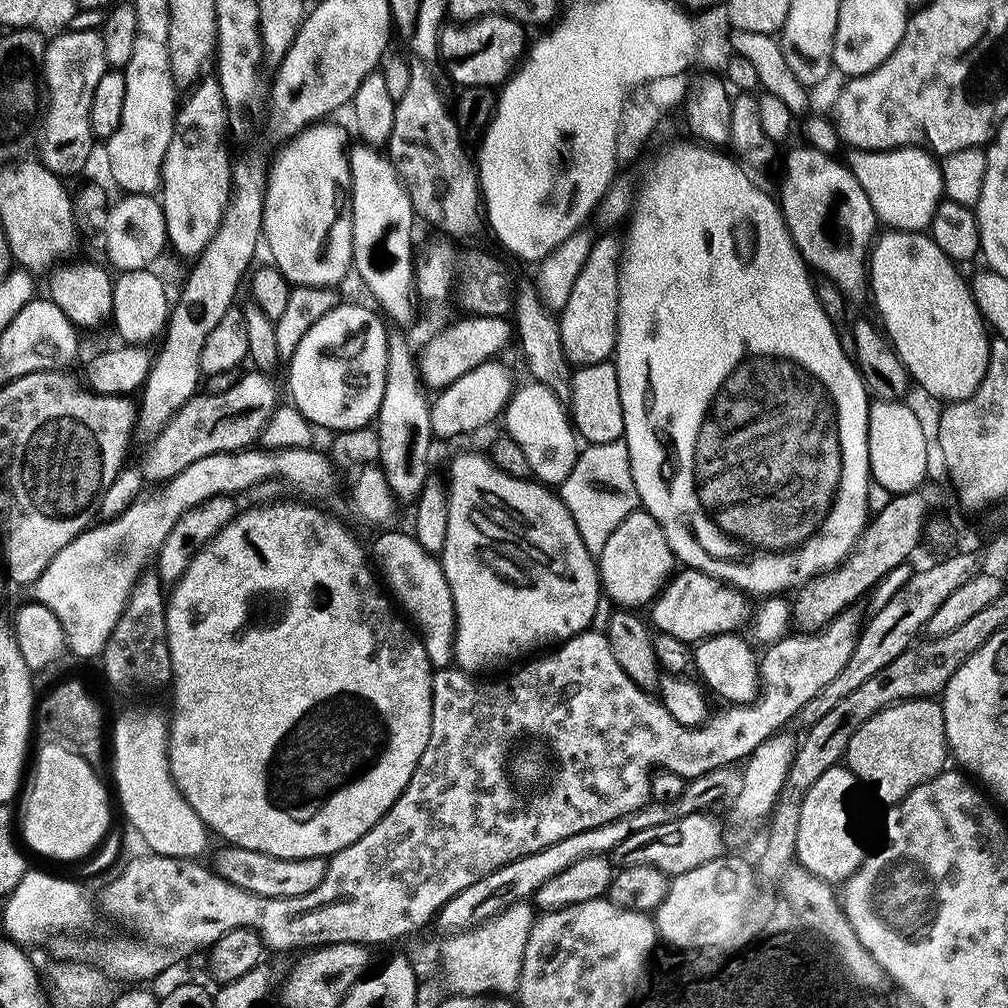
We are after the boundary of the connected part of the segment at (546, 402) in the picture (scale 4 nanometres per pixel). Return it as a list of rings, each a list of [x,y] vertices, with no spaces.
[[[527,382],[515,389],[502,413],[503,431],[526,454],[530,470],[537,481],[548,486],[558,486],[574,470],[578,455],[578,433],[566,411],[565,405],[544,384]]]

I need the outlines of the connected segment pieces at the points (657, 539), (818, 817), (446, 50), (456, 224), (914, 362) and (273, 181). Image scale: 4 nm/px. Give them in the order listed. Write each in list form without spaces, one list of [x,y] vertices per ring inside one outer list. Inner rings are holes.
[[[637,510],[631,512],[617,526],[614,534],[610,534],[606,546],[602,546],[600,551],[598,567],[600,569],[603,595],[607,599],[609,596],[614,602],[613,605],[619,606],[621,609],[640,610],[643,604],[645,606],[651,605],[656,597],[660,595],[664,585],[672,579],[677,564],[676,555],[670,550],[670,542],[666,542],[666,534],[658,521],[646,511]]]
[[[846,766],[826,770],[807,790],[801,806],[801,821],[798,822],[797,846],[808,851],[809,860],[803,861],[805,870],[825,880],[832,886],[852,879],[866,859],[860,832],[856,829],[856,816],[852,811],[860,804],[858,781]],[[857,788],[857,789],[856,789]]]
[[[489,15],[473,19],[472,21],[457,24],[458,26],[447,25],[440,35],[439,57],[444,60],[449,76],[462,88],[494,88],[503,85],[515,71],[517,64],[525,53],[528,41],[526,42],[525,27],[516,20],[508,19],[505,16]]]
[[[412,56],[407,59],[410,70],[409,85],[402,98],[396,103],[394,130],[388,143],[402,181],[410,196],[414,215],[436,226],[440,231],[456,238],[468,238],[483,227],[482,193],[480,190],[479,171],[464,146],[462,134],[454,120],[435,80],[431,77],[429,63]]]
[[[893,230],[885,231],[873,243],[868,266],[870,296],[871,299],[876,299],[876,312],[880,315],[879,323],[882,325],[883,335],[892,351],[904,363],[909,377],[915,383],[917,380],[939,402],[970,398],[970,394],[978,390],[990,363],[989,333],[986,331],[984,317],[974,302],[969,281],[963,280],[956,268],[959,267],[939,249],[931,235],[923,231]]]
[[[317,122],[311,127],[304,129],[300,135],[293,137],[288,143],[279,149],[280,157],[270,164],[268,173],[268,187],[265,190],[264,200],[264,224],[262,240],[272,251],[275,267],[280,269],[280,273],[288,279],[289,284],[299,286],[301,288],[332,288],[340,284],[344,280],[344,275],[349,274],[353,267],[352,263],[352,180],[351,166],[349,164],[349,144],[348,136],[336,124],[328,124],[330,122]]]

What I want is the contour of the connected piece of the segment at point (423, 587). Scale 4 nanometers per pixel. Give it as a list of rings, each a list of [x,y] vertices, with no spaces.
[[[404,532],[382,533],[373,542],[372,548],[370,544],[370,556],[387,591],[406,613],[407,619],[424,641],[424,649],[433,669],[449,667],[454,660],[452,643],[456,641],[456,607],[441,561],[433,553],[425,551],[417,542],[415,535],[408,533],[407,536]]]

